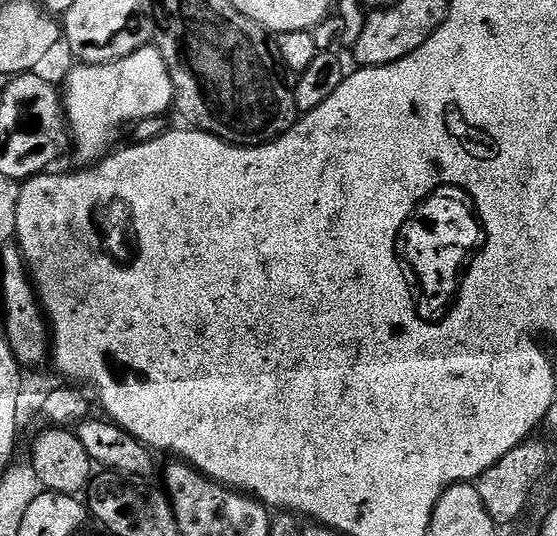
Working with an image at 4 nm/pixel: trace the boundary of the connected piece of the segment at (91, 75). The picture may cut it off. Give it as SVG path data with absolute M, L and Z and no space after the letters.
M157 47L138 49L119 61L109 61L103 65L75 64L64 82L64 112L72 138L73 152L78 152L82 163L97 163L119 144L118 132L127 125L153 117L162 117L171 112L174 104L172 75L164 63L164 55Z

